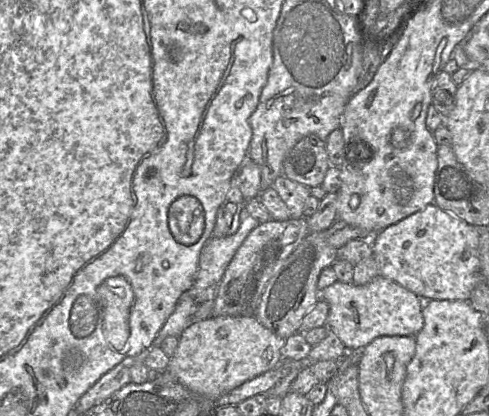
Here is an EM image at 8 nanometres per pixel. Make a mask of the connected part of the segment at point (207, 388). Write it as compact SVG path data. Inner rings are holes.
M254 315L210 316L204 320L192 321L178 338L177 349L164 372L172 374L188 390L203 400L216 400L245 381L275 368L281 361L280 348L285 342L283 338L265 328Z

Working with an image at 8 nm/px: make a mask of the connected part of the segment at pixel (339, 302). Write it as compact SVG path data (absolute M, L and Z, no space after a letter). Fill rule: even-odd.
M381 275L365 285L336 281L319 293L329 305L325 326L341 340L348 352L360 352L381 336L416 336L424 326L424 300Z

